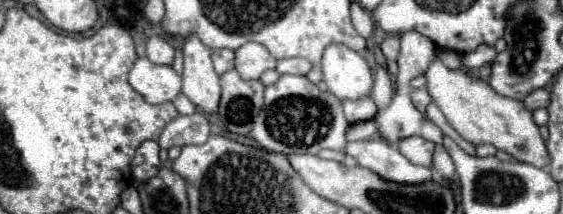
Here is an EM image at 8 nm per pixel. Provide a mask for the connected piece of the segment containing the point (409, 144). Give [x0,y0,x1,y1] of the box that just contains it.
[400,137,436,167]

